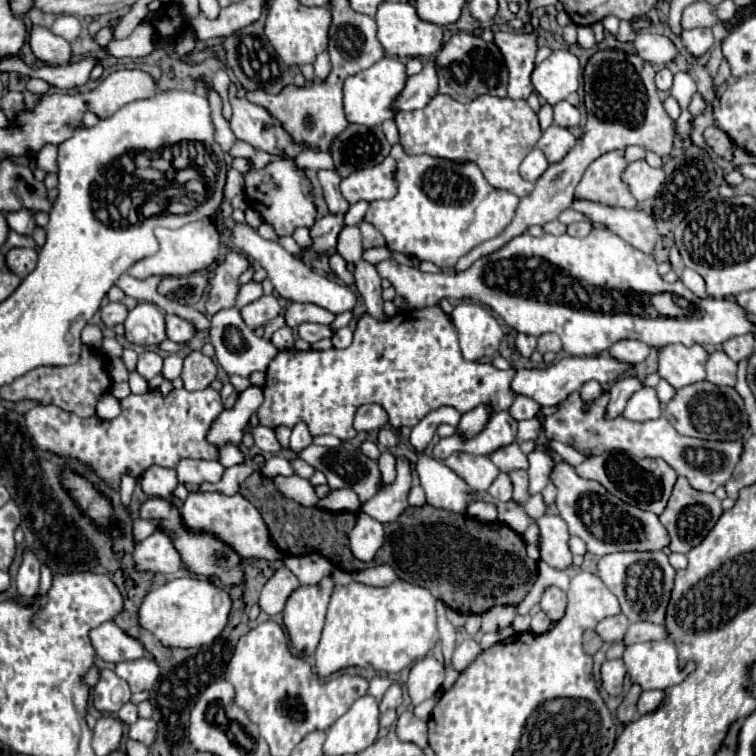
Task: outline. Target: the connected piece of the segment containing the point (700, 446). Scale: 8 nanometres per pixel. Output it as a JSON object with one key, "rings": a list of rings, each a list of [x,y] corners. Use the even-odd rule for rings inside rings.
{"rings":[[[575,391],[567,399],[559,403],[557,413],[547,417],[543,421],[543,431],[547,439],[557,439],[565,445],[575,447],[577,451],[585,455],[599,455],[603,451],[621,449],[627,453],[633,453],[635,457],[661,457],[667,465],[671,465],[677,475],[685,477],[691,487],[697,491],[709,491],[713,493],[717,487],[725,485],[727,477],[731,477],[735,463],[739,461],[739,455],[743,451],[743,441],[701,441],[691,439],[675,431],[675,427],[665,419],[651,419],[651,421],[629,421],[623,415],[615,419],[605,419],[609,403],[609,391],[603,391],[599,399],[591,401],[589,405],[583,403],[581,395]],[[713,465],[713,473],[711,473]]]}

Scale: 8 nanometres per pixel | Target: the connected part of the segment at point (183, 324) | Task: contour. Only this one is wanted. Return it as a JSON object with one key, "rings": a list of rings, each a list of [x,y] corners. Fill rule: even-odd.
{"rings":[[[165,315],[165,321],[167,321],[167,337],[171,341],[187,343],[193,339],[195,327],[191,327],[191,323],[187,323],[185,319],[181,319],[177,315]]]}

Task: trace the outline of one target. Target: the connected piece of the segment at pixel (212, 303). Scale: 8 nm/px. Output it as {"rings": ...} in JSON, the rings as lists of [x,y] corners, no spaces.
{"rings":[[[229,253],[227,259],[217,267],[211,281],[211,293],[207,299],[207,313],[215,315],[221,309],[233,307],[239,291],[239,275],[245,273],[249,261],[241,253]]]}

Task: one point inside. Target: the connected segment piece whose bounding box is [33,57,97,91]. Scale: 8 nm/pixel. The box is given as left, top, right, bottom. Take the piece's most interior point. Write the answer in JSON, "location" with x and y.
{"location":[77,74]}

